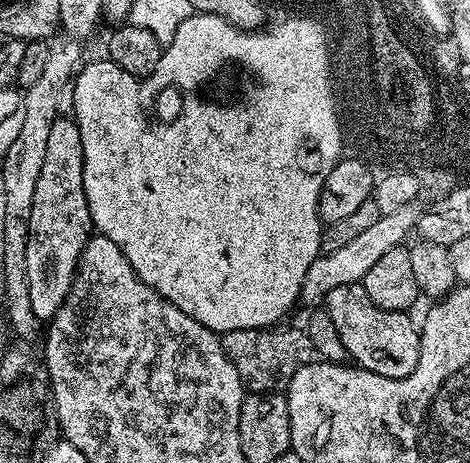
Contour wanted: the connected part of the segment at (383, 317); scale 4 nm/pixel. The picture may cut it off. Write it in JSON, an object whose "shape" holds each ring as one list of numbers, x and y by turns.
{"shape":[[361,283,333,287,325,299,325,308,329,319,333,319,333,327,337,327,337,335,341,335,341,343,345,343,348,358,359,368,396,381,408,377,417,367,421,340,417,325,415,329,407,313,377,307,377,303,365,295,365,287]]}

